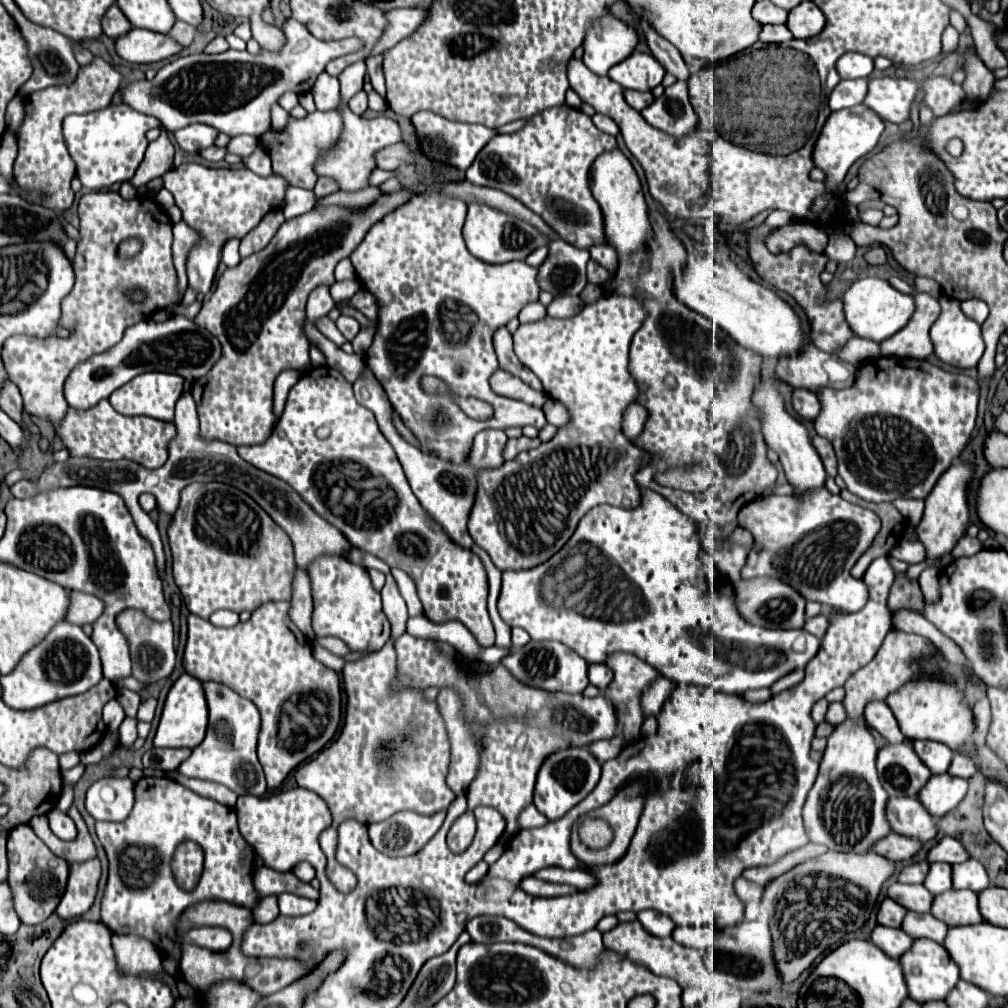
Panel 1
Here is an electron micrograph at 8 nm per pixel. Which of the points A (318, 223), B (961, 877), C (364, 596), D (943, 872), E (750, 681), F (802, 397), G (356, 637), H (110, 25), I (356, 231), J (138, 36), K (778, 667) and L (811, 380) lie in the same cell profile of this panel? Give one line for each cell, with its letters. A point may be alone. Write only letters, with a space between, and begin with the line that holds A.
A I
B
C G
D
E K
F
H
J
L

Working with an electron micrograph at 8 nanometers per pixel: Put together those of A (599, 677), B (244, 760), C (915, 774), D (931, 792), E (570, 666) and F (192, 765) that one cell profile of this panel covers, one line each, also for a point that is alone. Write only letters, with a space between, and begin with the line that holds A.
A
B F
C
D
E

